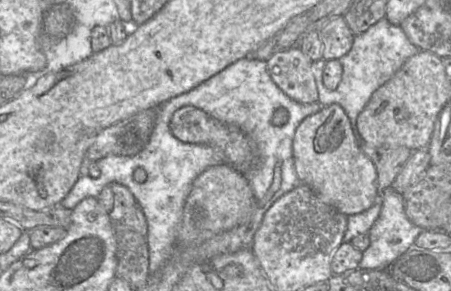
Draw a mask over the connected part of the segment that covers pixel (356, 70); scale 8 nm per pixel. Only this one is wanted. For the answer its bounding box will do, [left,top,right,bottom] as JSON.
[312,18,420,137]

